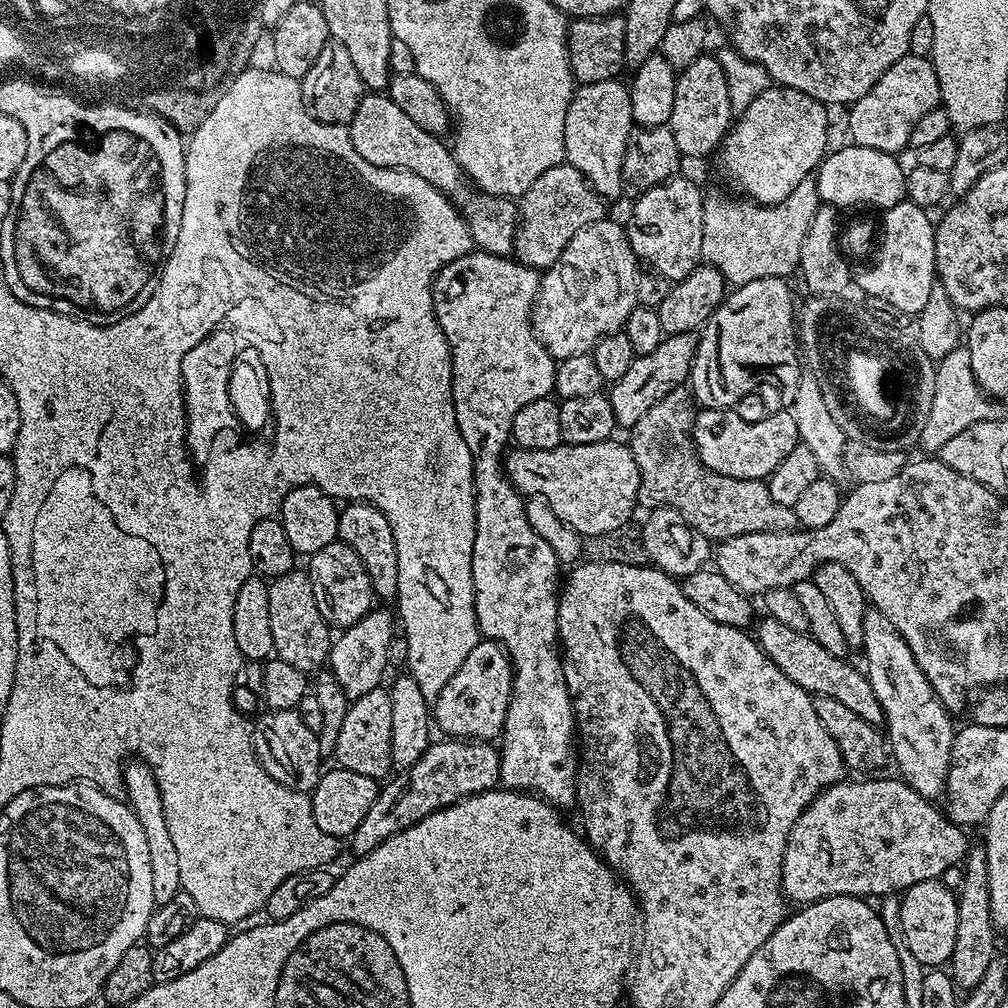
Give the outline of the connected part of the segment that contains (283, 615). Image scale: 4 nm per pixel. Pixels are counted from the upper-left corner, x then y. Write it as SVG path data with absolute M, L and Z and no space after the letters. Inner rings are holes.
M293 570L275 577L268 585L270 594L270 634L274 634L273 653L282 662L290 662L297 670L309 674L325 667L333 637L328 637L330 626L318 614L314 590L310 587L307 571Z

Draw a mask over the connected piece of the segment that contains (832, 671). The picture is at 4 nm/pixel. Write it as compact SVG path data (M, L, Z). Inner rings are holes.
M767 616L761 620L757 621L758 628L754 631L754 638L770 658L770 662L774 662L774 666L778 666L778 670L782 670L782 674L786 674L790 682L802 686L802 690L806 690L812 696L835 698L842 702L842 706L854 710L858 718L874 726L884 724L884 711L878 702L878 694L874 694L874 686L870 686L863 671L856 672L855 666L847 664L848 660L845 657L835 657L829 650L824 650L809 633L792 630L782 622Z

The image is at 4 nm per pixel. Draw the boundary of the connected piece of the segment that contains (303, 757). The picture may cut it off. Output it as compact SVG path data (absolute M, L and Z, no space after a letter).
M268 710L263 714L265 716L258 717L256 724L254 720L251 725L256 761L264 768L265 774L282 786L311 793L322 773L319 735L310 731L296 710Z

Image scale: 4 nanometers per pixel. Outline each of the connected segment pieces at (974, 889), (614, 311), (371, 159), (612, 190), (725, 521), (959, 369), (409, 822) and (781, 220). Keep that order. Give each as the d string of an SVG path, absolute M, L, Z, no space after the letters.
M972 846L962 861L964 877L960 880L960 888L956 892L958 906L958 934L954 937L954 952L950 961L950 975L957 989L971 990L982 982L982 974L986 974L986 966L997 955L997 929L992 927L990 918L990 902L988 875L986 874L986 854L983 847Z
M605 218L578 230L578 234L570 238L566 250L541 275L540 289L532 307L532 329L553 360L559 362L574 354L591 353L601 338L623 329L626 318L630 318L630 310L637 306L634 298L637 271L638 261L632 252L623 223L615 224L611 218Z
M365 94L354 118L347 124L350 142L365 165L376 170L399 170L425 180L429 188L437 188L460 210L468 225L468 235L477 249L495 256L508 256L513 251L518 227L518 208L511 199L489 196L477 190L464 175L464 167L456 161L456 153L443 144L435 132L428 132L414 122L386 94Z
M614 79L579 85L566 110L564 159L582 173L592 189L608 202L612 202L620 191L625 191L624 155L626 142L634 131L629 85L620 83L619 79Z
M687 387L674 388L661 400L656 400L642 418L630 429L630 438L626 443L632 449L634 462L638 462L638 504L641 509L673 508L682 514L682 518L694 530L707 536L709 541L719 542L738 538L742 534L758 534L759 532L783 532L786 510L780 503L770 498L770 490L764 480L743 480L730 478L726 474L718 474L706 467L698 458L696 448L692 444L692 418L694 400Z
M956 347L937 363L934 380L934 398L931 399L930 414L923 419L918 431L921 446L928 454L937 453L942 446L966 430L967 426L979 421L995 420L1000 412L991 399L980 390L973 371L970 370L970 358L967 347Z
M475 738L437 739L428 745L426 754L422 754L412 768L397 771L379 789L370 810L350 837L355 855L370 854L370 850L378 847L383 840L422 822L422 818L446 810L479 792L490 792L499 784L500 750L495 743Z
M813 175L807 176L782 202L763 205L746 198L728 198L724 194L709 193L704 199L703 228L702 228L702 256L705 263L723 274L725 281L732 286L740 287L746 282L757 281L764 277L791 277L797 271L800 262L802 239L805 238L814 214L820 205L820 196L817 194L816 179Z

